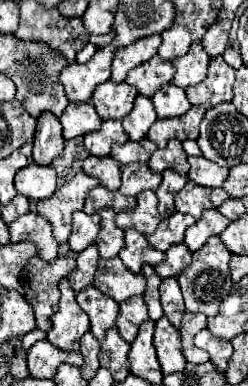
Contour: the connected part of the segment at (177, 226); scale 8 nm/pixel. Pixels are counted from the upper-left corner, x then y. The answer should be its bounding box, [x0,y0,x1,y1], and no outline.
[148,212,196,252]

